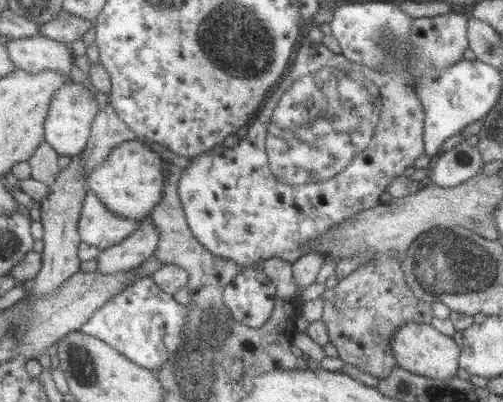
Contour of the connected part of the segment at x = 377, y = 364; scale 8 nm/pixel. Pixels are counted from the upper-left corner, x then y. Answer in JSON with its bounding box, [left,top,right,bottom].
[320,255,434,378]

